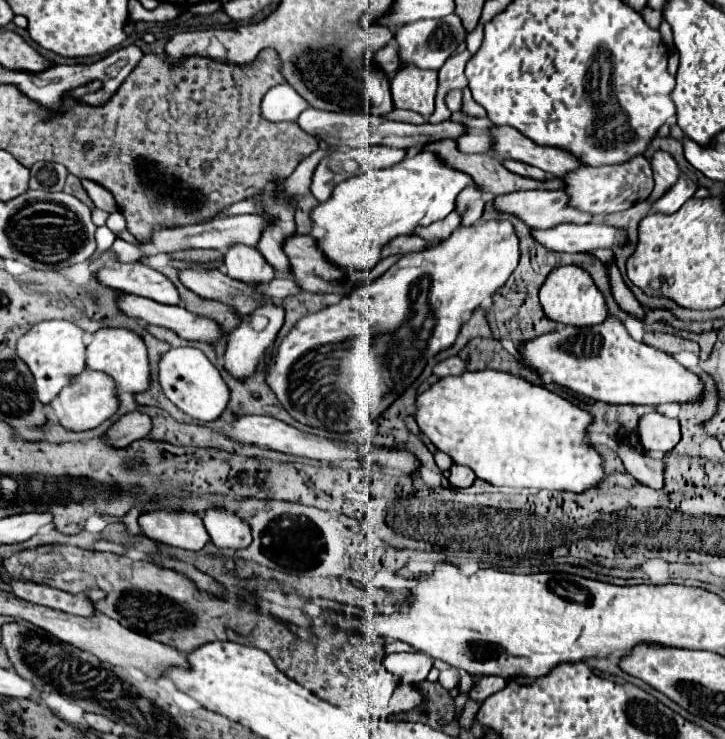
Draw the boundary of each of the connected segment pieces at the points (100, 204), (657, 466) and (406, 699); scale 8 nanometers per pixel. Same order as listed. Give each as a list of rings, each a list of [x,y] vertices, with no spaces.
[[[82,179],[82,185],[84,189],[88,191],[88,195],[92,197],[94,205],[102,211],[108,211],[108,213],[114,213],[116,211],[116,201],[112,199],[112,193],[108,189],[104,189],[102,185],[98,185],[96,181],[92,179]]]
[[[620,443],[618,455],[626,467],[626,471],[636,477],[642,485],[648,485],[652,489],[662,489],[664,487],[664,461],[654,459],[648,453],[640,453],[634,449],[634,443]]]
[[[400,685],[392,695],[392,713],[410,711],[416,705],[420,705],[420,701],[422,701],[422,695],[420,691],[416,691],[414,685]]]

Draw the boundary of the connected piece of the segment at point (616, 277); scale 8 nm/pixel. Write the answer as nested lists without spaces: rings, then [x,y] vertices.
[[[610,263],[608,267],[610,267],[610,277],[612,277],[612,293],[614,293],[614,299],[618,301],[618,305],[620,305],[624,311],[628,311],[628,313],[636,315],[638,319],[642,319],[642,317],[644,317],[644,309],[642,309],[642,305],[636,301],[636,297],[632,295],[632,291],[626,287],[624,279],[622,279],[620,273],[618,273],[618,267],[616,267],[614,263]]]

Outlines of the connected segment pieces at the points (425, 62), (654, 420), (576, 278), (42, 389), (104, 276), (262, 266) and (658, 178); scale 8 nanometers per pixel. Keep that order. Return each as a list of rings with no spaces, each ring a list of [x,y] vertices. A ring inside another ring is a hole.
[[[450,13],[446,17],[440,19],[422,19],[416,23],[408,23],[396,29],[394,35],[398,47],[400,47],[400,57],[402,63],[408,65],[416,65],[420,69],[440,69],[444,65],[444,61],[460,49],[460,45],[466,39],[466,29],[460,21],[460,17],[456,13]]]
[[[650,411],[642,415],[638,423],[638,437],[646,451],[668,453],[680,443],[678,419],[670,419],[666,415],[660,415],[658,411]]]
[[[562,265],[548,273],[544,285],[540,287],[540,303],[544,307],[546,317],[562,323],[562,325],[596,325],[602,323],[608,315],[606,299],[602,291],[592,281],[590,273],[586,269],[580,269],[578,265]]]
[[[54,319],[54,321],[44,321],[34,325],[24,337],[18,341],[18,357],[22,357],[34,379],[36,379],[36,393],[40,401],[50,403],[64,385],[68,385],[68,377],[80,373],[80,369],[86,367],[86,345],[84,345],[84,331],[64,319]]]
[[[118,263],[112,269],[104,267],[96,273],[96,277],[98,277],[98,281],[102,281],[108,287],[120,289],[124,293],[148,297],[158,303],[180,305],[180,301],[182,301],[178,289],[166,275],[146,267],[142,263]]]
[[[234,245],[234,249],[224,255],[226,273],[242,283],[248,285],[264,285],[276,279],[276,271],[264,257],[260,257],[258,249],[248,249],[246,245]]]
[[[656,151],[654,153],[654,157],[652,157],[652,171],[654,171],[656,185],[654,185],[652,197],[648,199],[650,203],[654,199],[658,199],[668,187],[672,187],[678,181],[678,177],[680,177],[680,167],[678,167],[676,159],[670,153],[666,153],[666,151]]]

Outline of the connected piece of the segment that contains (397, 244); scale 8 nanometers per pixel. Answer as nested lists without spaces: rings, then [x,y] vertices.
[[[394,237],[392,243],[384,245],[382,247],[382,257],[388,257],[388,255],[394,255],[394,253],[412,253],[412,251],[422,251],[426,247],[426,243],[420,239],[420,237]]]

